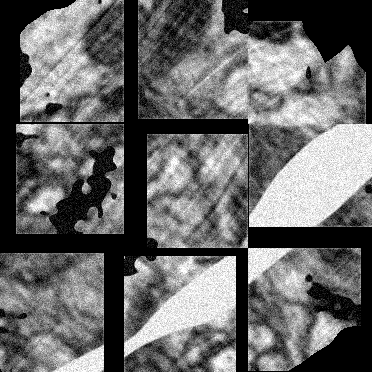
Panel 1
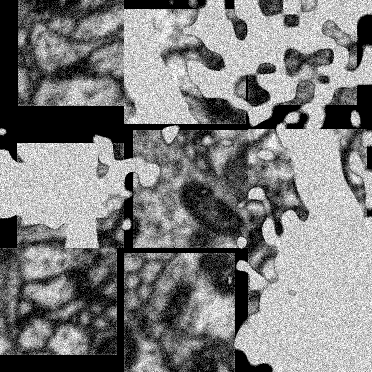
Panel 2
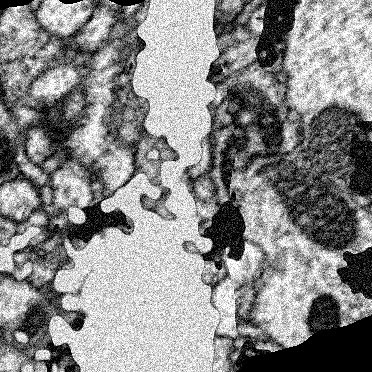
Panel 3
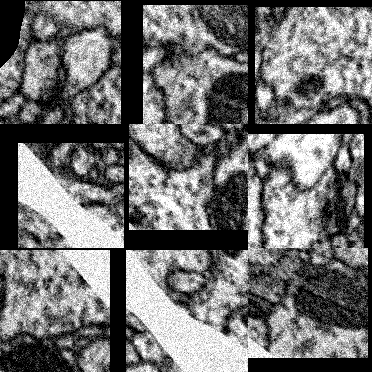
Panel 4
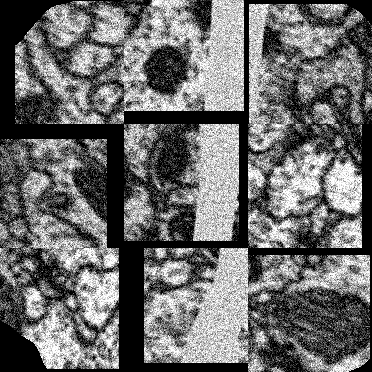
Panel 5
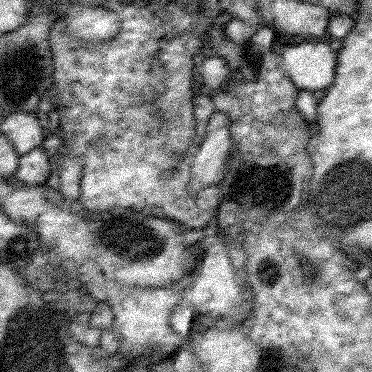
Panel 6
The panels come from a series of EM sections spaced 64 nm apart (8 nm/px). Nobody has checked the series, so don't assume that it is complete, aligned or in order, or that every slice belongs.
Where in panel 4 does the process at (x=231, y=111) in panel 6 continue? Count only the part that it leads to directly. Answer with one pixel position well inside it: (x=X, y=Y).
(x=110, y=157)

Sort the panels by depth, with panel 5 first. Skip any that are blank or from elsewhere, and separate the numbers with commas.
5, 4, 6, 2, 1, 3

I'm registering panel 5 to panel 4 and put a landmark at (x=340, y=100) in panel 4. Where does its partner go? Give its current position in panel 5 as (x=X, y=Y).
(x=106, y=314)

